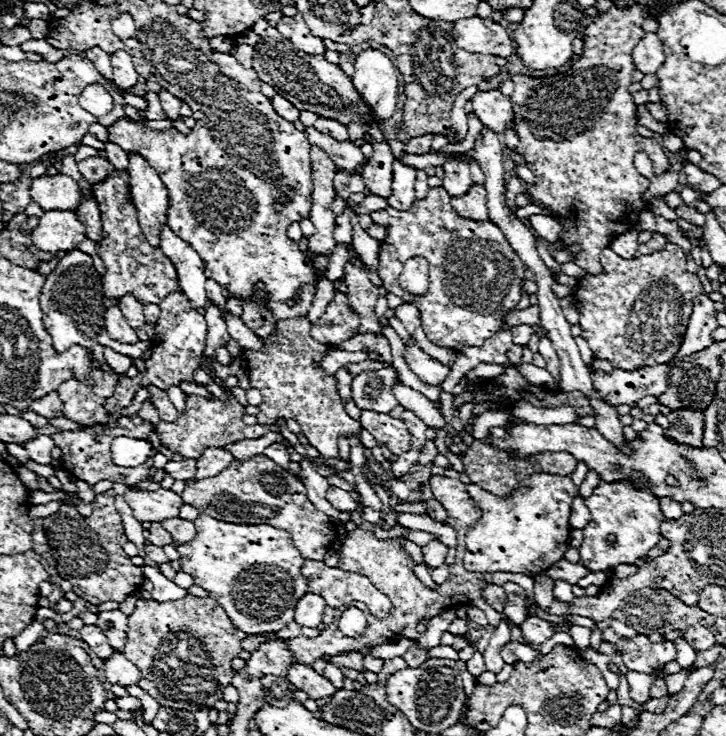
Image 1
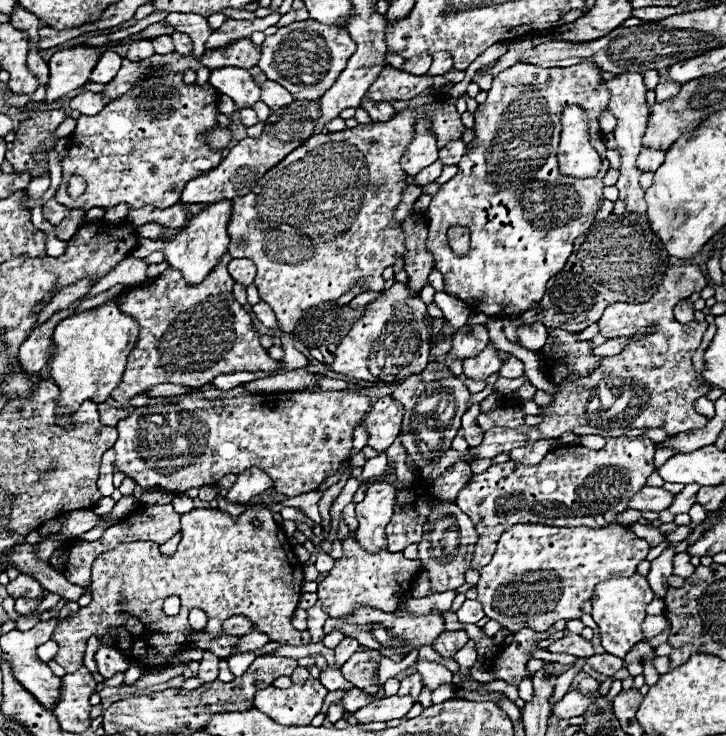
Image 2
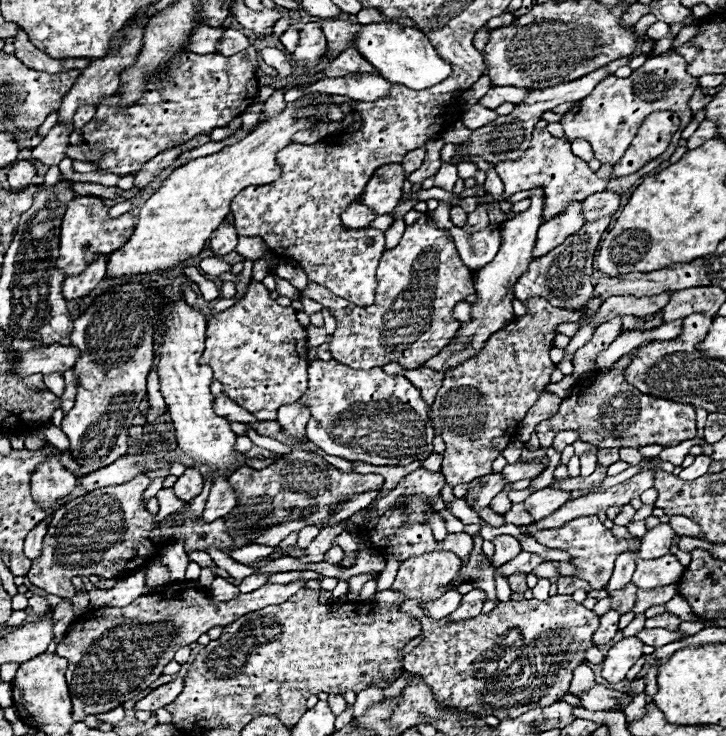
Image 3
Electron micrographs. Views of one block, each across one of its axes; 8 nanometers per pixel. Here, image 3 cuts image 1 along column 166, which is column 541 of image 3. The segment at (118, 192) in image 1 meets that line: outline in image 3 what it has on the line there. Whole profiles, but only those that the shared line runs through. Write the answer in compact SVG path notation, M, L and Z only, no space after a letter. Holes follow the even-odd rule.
M610 218L586 222L580 228L580 232L570 236L564 244L560 244L558 248L554 248L546 256L532 260L528 272L524 272L516 282L516 288L514 288L516 298L526 300L532 296L544 296L552 306L564 306L568 310L580 308L590 298L590 294L594 290L592 282L590 282L592 258L596 254L596 246L600 242L600 236L608 228L608 224L610 224Z

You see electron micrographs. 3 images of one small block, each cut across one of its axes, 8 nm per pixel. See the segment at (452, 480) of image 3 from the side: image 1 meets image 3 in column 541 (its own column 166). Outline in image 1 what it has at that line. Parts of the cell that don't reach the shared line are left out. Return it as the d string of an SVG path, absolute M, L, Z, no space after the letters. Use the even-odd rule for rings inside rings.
M172 292L172 296L166 296L160 302L160 310L162 314L154 328L156 334L152 338L152 356L146 360L146 372L138 372L136 378L120 374L120 384L116 384L116 396L110 396L104 402L108 414L114 414L120 408L128 406L134 400L138 388L158 386L166 392L170 386L180 386L180 382L194 382L194 370L200 368L206 348L206 320L190 306L188 298L182 292Z

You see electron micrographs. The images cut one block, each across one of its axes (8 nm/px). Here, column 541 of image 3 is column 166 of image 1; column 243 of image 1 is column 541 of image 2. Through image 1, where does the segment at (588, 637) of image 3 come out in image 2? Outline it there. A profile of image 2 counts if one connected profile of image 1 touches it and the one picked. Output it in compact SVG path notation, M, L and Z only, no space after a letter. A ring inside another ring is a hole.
M532 628L514 632L512 644L498 652L496 662L490 668L496 678L512 686L518 686L524 678L532 678L532 674L526 670L526 664L532 658L532 652L538 650L538 640L542 640L542 632L536 632Z

